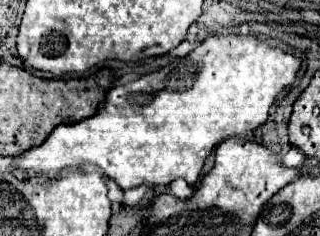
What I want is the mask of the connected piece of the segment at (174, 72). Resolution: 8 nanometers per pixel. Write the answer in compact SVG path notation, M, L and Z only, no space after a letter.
M211 35L189 55L175 59L171 65L143 75L127 85L113 87L107 93L99 113L93 117L73 125L55 127L55 131L39 147L25 153L19 169L29 171L31 175L45 173L47 177L57 177L59 171L79 167L87 161L101 167L103 173L117 181L121 189L139 187L143 183L169 185L177 177L183 177L189 185L195 185L207 155L215 145L229 137L239 137L253 131L267 121L275 97L295 81L299 67L301 57L285 53L255 35Z

